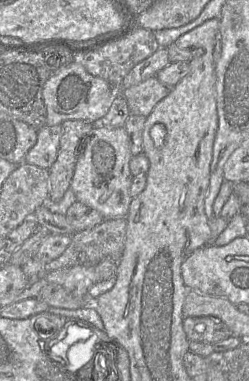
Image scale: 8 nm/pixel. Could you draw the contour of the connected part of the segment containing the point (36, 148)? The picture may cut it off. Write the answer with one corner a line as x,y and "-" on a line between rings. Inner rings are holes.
61,125
43,126
37,131
36,143
26,154
24,162
49,170
56,160
61,135

